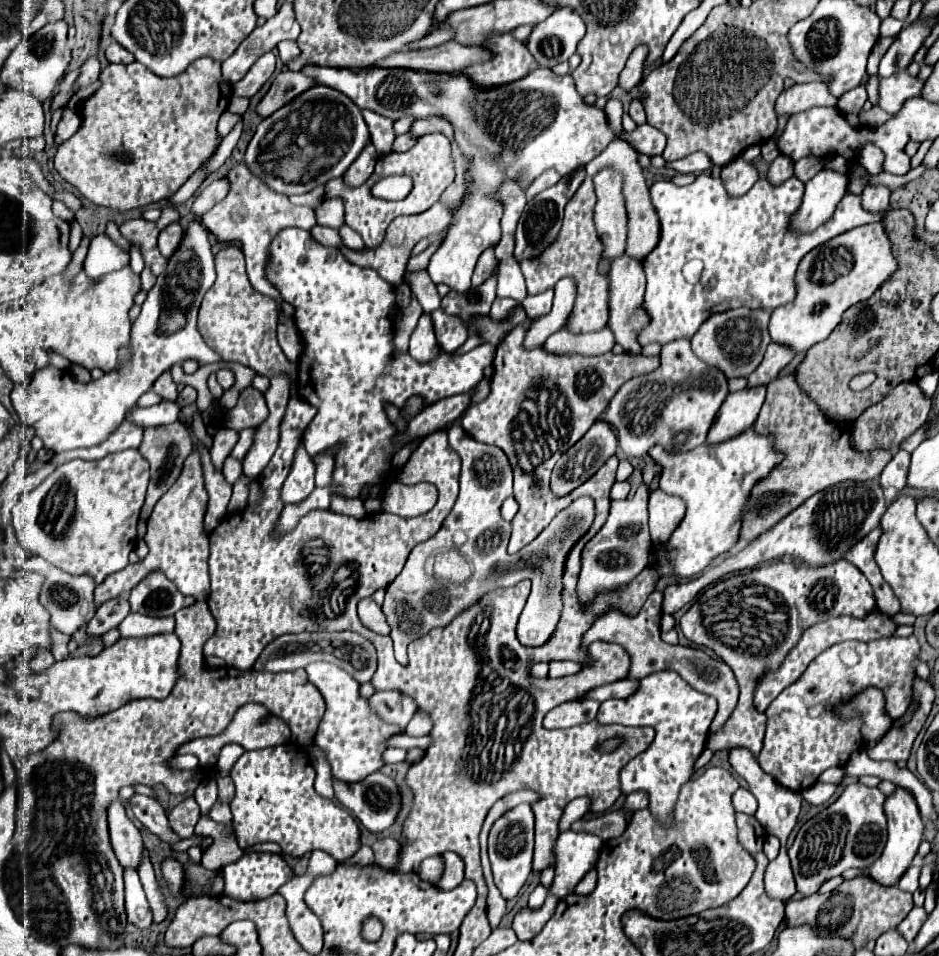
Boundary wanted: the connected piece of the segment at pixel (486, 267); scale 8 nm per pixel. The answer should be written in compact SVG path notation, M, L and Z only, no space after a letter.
M496 245L484 249L484 253L478 257L478 263L474 267L474 275L472 275L472 287L478 287L482 281L486 281L486 277L492 273L494 265L496 265L496 257L494 257L494 249Z

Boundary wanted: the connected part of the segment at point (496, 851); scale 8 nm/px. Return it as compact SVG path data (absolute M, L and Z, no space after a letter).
M522 803L508 813L504 813L490 829L488 855L492 863L492 873L496 887L500 889L504 899L512 899L518 895L520 887L532 873L532 849L534 849L534 815L528 803Z

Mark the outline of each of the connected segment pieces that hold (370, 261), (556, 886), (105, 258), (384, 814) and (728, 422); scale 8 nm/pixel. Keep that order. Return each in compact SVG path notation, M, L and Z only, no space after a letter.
M436 203L432 205L428 211L424 213L418 213L418 215L410 215L410 217L396 217L390 227L388 227L388 233L386 233L386 239L382 241L380 247L376 249L366 249L366 251L352 251L352 249L342 249L344 257L348 261L352 261L354 265L358 267L368 267L368 269L374 269L382 279L386 279L388 283L392 285L400 285L402 283L402 273L406 269L406 263L408 263L408 257L410 257L410 251L412 247L424 239L424 237L438 237L442 233L442 229L448 227L450 219L452 219L452 211L454 209L448 209L444 207L442 203Z
M564 831L556 841L556 875L550 887L538 883L530 893L528 905L538 909L548 895L566 897L574 891L574 885L596 865L598 849L602 847L602 839L590 833L574 833Z
M106 233L96 235L90 241L90 249L84 261L84 273L92 283L98 283L104 275L128 267L130 255L124 253Z
M372 773L364 781L358 781L358 783L346 783L346 781L338 781L338 779L332 779L332 783L334 783L336 801L340 805L344 805L346 809L350 809L368 831L378 833L378 831L388 829L394 823L398 809L400 809L400 795L398 795L396 783L388 775Z
M744 389L738 393L730 393L722 403L704 443L718 445L750 429L760 413L764 395L766 389Z

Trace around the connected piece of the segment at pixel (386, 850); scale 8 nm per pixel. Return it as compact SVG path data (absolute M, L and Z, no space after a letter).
M392 837L378 839L378 841L372 845L376 863L378 863L378 865L384 865L384 867L392 867L392 865L396 863L398 849L400 849L400 845L398 845L398 841L392 839Z

